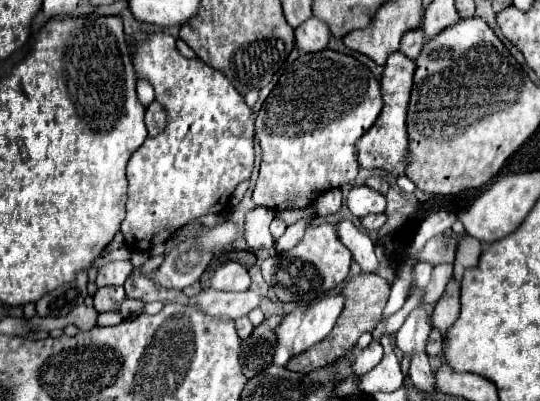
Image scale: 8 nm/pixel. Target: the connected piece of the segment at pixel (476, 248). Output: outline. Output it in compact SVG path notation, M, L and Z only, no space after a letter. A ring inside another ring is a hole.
M466 234L462 238L462 242L458 244L458 252L456 252L456 260L454 260L454 278L458 282L462 282L462 276L466 270L470 270L478 264L480 254L482 254L482 244Z

